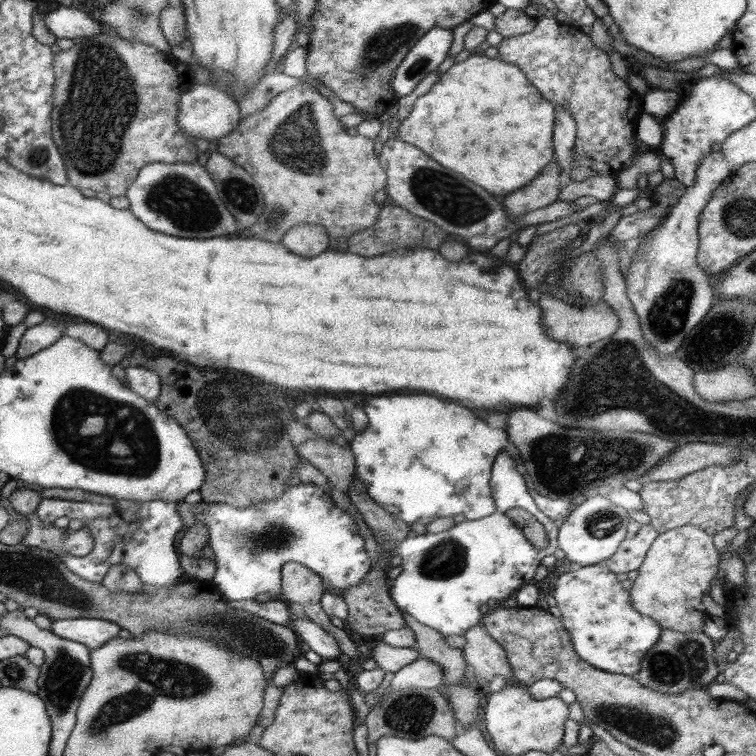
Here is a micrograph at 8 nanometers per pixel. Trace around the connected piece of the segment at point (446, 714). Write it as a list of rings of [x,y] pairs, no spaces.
[[[384,673],[384,681],[374,696],[378,696],[378,703],[370,707],[364,724],[368,730],[368,742],[374,743],[384,736],[396,736],[405,740],[419,740],[430,735],[440,736],[446,741],[452,741],[456,737],[459,725],[454,717],[454,711],[443,690],[424,690],[422,688],[404,689],[392,691],[390,680],[394,673]]]

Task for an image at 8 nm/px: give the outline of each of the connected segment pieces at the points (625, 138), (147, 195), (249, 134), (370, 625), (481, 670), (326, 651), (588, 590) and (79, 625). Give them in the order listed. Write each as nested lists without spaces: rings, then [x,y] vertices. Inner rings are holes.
[[[538,17],[536,21],[530,32],[503,38],[497,57],[517,65],[546,100],[561,104],[571,112],[577,133],[575,165],[570,177],[583,181],[594,175],[614,174],[617,167],[633,160],[638,142],[635,128],[643,113],[643,97],[630,89],[628,81],[616,76],[609,54],[598,48],[578,25],[567,25],[555,17]]]
[[[198,162],[145,164],[130,184],[126,199],[132,215],[155,232],[180,238],[212,238],[236,232],[234,216],[222,206],[212,177]]]
[[[302,83],[302,85],[294,86],[274,96],[262,111],[241,118],[236,128],[232,129],[232,132],[229,132],[226,136],[220,137],[217,140],[217,151],[244,168],[260,185],[261,192],[264,194],[266,214],[260,216],[260,222],[254,224],[254,226],[248,230],[248,232],[250,232],[250,238],[254,236],[254,238],[262,238],[262,240],[268,240],[268,242],[281,242],[284,234],[288,233],[288,230],[290,230],[292,226],[306,222],[306,224],[320,224],[320,226],[326,228],[326,233],[328,233],[330,237],[345,241],[351,234],[376,224],[376,219],[378,219],[382,205],[375,202],[375,194],[379,190],[383,190],[387,183],[387,174],[384,172],[378,157],[379,146],[376,140],[359,134],[352,136],[346,133],[346,129],[347,128],[338,121],[338,117],[334,115],[332,103],[330,103],[326,97],[318,93],[316,87]]]
[[[382,565],[372,567],[357,585],[345,588],[340,595],[347,604],[348,616],[345,624],[349,632],[372,636],[384,634],[387,630],[400,630],[405,627],[403,614],[389,593],[386,572]]]
[[[473,625],[463,635],[466,639],[463,655],[476,680],[484,678],[491,682],[494,677],[502,676],[508,684],[516,682],[505,650],[484,627]]]
[[[292,615],[290,628],[294,629],[301,642],[307,642],[310,650],[314,650],[323,661],[336,661],[340,656],[341,650],[337,640],[308,617]]]
[[[601,561],[559,573],[553,596],[578,656],[600,671],[633,677],[640,672],[641,658],[656,644],[662,628],[653,618],[632,608],[629,592]]]
[[[72,618],[53,620],[50,630],[60,638],[84,644],[92,650],[112,640],[121,628],[109,620]]]

